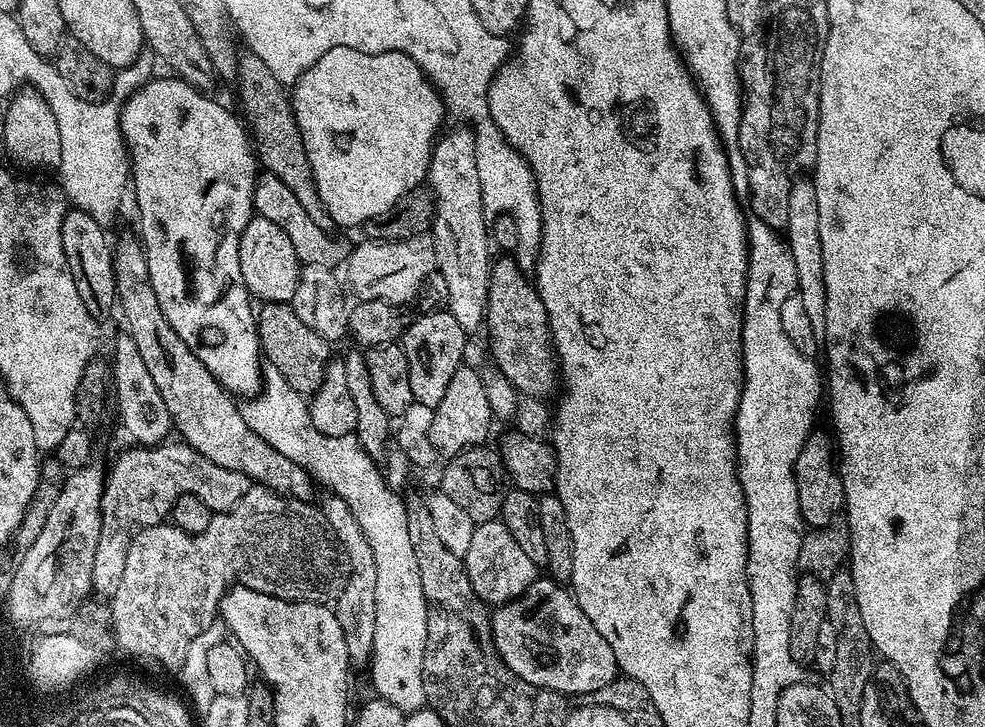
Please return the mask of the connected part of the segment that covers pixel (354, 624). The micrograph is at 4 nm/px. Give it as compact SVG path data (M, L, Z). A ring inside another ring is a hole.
M325 495L322 511L336 535L341 553L349 571L348 584L342 594L334 601L334 611L338 618L338 626L342 626L342 638L346 638L346 654L349 665L353 669L369 663L374 650L374 634L376 633L376 594L378 582L378 566L374 566L374 554L370 550L370 542L366 542L366 534L362 534L362 526L358 526L358 518L342 502L342 498Z

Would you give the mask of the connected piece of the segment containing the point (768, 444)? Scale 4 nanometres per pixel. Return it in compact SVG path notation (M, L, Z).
M752 218L747 221L746 235L748 237L748 277L744 287L744 307L740 322L740 346L744 354L744 389L740 395L740 410L734 421L734 447L740 473L740 485L746 498L748 507L748 589L752 595L752 609L756 616L789 616L796 606L796 582L798 579L798 550L802 539L802 521L800 518L800 503L798 502L798 490L796 489L796 475L793 466L798 462L798 454L806 442L809 432L813 431L812 415L816 412L816 403L822 400L822 372L816 369L816 360L813 357L802 354L790 338L786 338L786 330L782 330L782 302L790 298L796 292L796 267L794 258L788 252L785 237L777 229L769 226L766 222Z

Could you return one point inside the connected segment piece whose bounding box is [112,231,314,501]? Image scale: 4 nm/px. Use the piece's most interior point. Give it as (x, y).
(208, 418)

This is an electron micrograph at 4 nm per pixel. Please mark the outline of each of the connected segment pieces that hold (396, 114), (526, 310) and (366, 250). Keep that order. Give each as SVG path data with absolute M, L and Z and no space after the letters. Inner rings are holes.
M346 46L326 50L314 66L296 79L290 99L318 194L333 225L363 226L425 183L432 145L441 131L440 115L445 115L446 109L432 81L406 54L363 52Z
M511 255L500 257L501 260L491 261L488 270L486 329L492 339L492 360L496 363L493 365L520 396L544 400L558 388L558 357L552 347L548 315L526 272L519 268Z
M365 239L363 243L351 249L346 261L346 284L350 292L352 287L357 301L381 300L401 306L407 305L407 300L415 301L419 297L420 287L424 284L425 278L437 271L436 249L427 239L387 242Z

